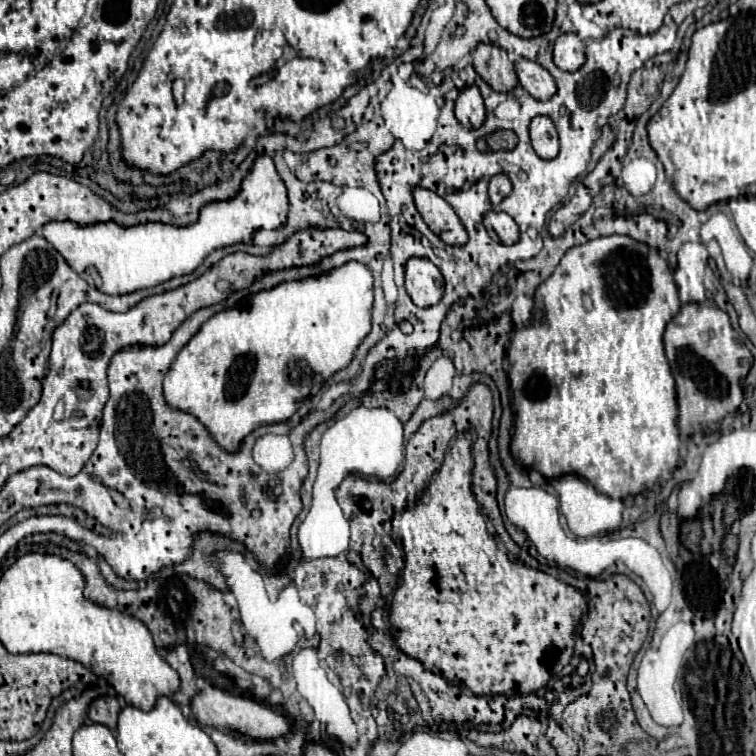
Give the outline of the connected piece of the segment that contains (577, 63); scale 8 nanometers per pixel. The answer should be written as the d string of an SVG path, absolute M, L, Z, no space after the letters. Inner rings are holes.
M572 32L558 36L558 40L554 44L554 62L560 70L576 72L586 62L584 42Z

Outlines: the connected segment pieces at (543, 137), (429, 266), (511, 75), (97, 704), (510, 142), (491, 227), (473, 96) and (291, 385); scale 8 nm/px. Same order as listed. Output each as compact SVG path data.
M536 116L532 120L530 138L532 138L532 148L540 158L552 160L558 156L558 134L548 116Z
M410 258L406 264L406 290L416 306L428 308L440 302L444 278L428 258Z
M478 44L478 48L472 52L472 64L484 82L488 82L496 92L506 94L518 86L516 70L506 50L494 44Z
M102 696L102 698L98 698L98 700L94 700L94 702L90 704L88 718L90 718L92 722L98 722L98 724L108 726L108 728L114 732L120 710L122 710L122 706L120 706L120 702L118 702L116 698Z
M498 130L490 136L484 136L478 140L478 150L480 152L496 152L496 150L512 150L518 144L518 138L510 130Z
M488 212L484 218L484 226L488 234L502 244L516 244L520 238L518 224L514 222L512 216L504 212Z
M468 86L460 92L456 100L456 118L468 130L476 130L484 124L486 108L480 90L476 86Z
M358 262L344 264L318 278L284 282L272 290L262 290L250 296L246 308L222 310L202 324L200 332L172 362L164 378L164 398L168 406L196 416L222 450L236 452L252 430L262 424L286 422L298 410L300 400L318 394L332 374L350 364L356 348L370 332L372 304L372 274Z

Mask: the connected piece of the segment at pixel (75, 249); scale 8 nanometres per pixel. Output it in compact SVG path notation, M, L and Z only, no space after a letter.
M260 156L248 176L242 182L242 188L236 198L228 202L214 202L202 208L196 224L192 226L170 226L160 222L138 224L122 228L114 222L78 226L74 222L50 222L44 226L44 238L64 256L78 276L82 276L90 286L96 286L94 272L100 274L102 284L100 292L110 296L130 294L142 288L158 286L170 278L184 276L194 272L204 258L216 248L252 242L256 230L278 230L286 224L288 216L288 192L278 176L272 158Z

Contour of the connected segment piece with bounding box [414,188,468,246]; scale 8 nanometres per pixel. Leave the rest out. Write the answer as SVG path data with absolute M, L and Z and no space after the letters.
M416 188L414 200L428 228L436 236L440 236L442 242L450 246L464 246L468 242L468 232L464 224L460 222L460 218L456 216L456 212L450 208L450 204L444 198L440 198L438 194L430 190Z

